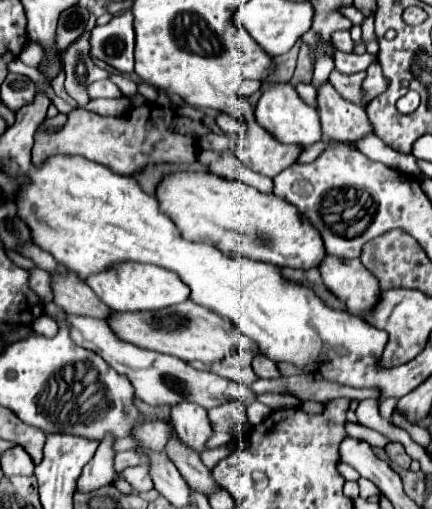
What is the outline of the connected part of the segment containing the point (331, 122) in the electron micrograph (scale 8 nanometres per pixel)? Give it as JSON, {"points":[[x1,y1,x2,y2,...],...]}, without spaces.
{"points":[[324,82,316,92,322,136,330,140,358,140,370,134,366,110,354,102,340,98,330,82]]}

